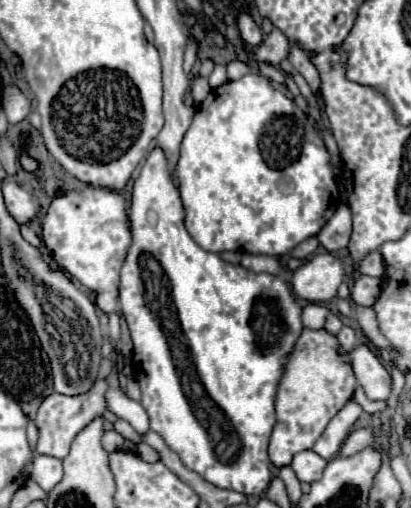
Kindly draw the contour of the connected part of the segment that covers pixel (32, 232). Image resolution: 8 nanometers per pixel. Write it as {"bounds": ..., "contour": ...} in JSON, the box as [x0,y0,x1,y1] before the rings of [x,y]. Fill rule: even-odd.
{"bounds":[20,225,40,245],"contour":[[[20,225],[20,231],[22,231],[22,237],[30,243],[30,245],[38,245],[40,243],[40,229],[38,225]]]}

